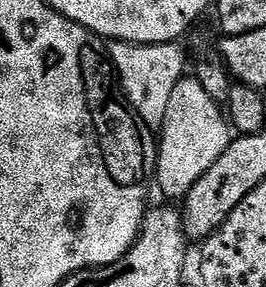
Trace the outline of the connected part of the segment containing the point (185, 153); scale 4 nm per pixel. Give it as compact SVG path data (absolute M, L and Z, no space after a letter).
M185 76L173 88L173 96L169 99L169 112L165 112L165 120L161 127L161 135L157 142L155 159L155 177L157 190L164 194L164 199L182 200L213 164L217 164L220 156L227 151L227 145L233 141L233 130L221 109L220 103L214 102L201 88L194 76Z

